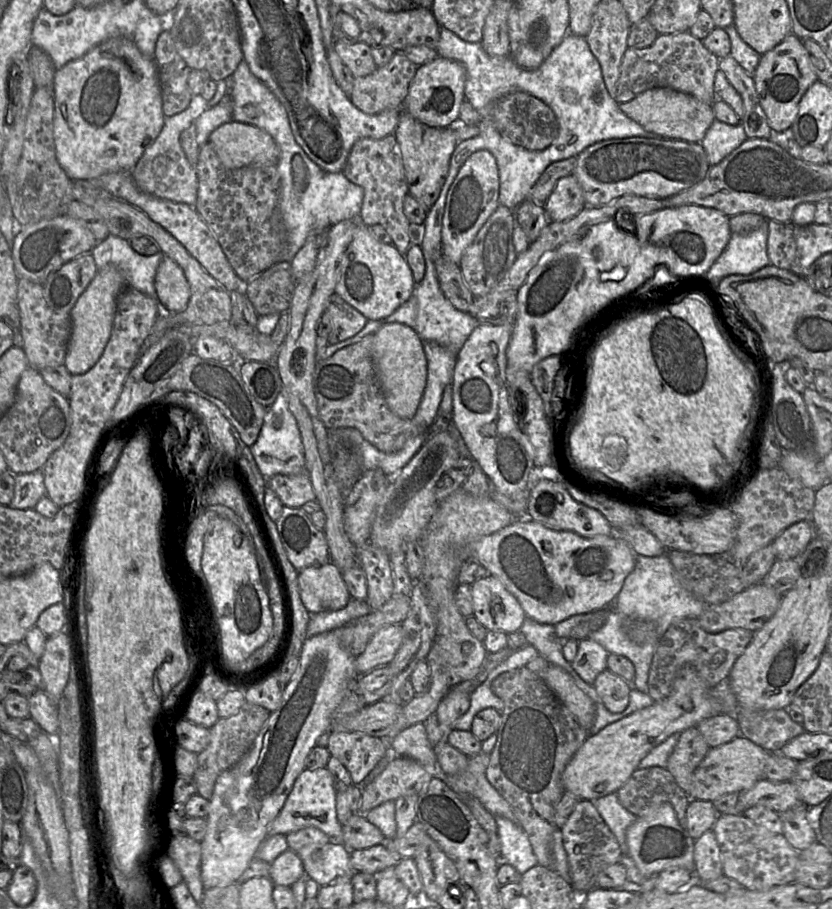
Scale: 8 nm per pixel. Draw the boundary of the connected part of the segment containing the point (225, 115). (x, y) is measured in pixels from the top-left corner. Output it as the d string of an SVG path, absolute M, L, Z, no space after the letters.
M226 95L217 105L208 107L195 119L199 147L208 143L209 136L219 126L233 120L233 101Z

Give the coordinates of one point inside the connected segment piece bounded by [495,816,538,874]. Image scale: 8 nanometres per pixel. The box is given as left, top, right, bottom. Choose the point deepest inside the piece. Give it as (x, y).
(516, 850)

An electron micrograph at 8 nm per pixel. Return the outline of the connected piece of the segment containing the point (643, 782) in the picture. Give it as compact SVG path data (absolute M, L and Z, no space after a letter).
M663 767L636 769L629 779L616 792L619 802L636 817L642 817L660 804L668 802L672 805L679 824L686 829L686 809L690 797L678 786L672 774Z

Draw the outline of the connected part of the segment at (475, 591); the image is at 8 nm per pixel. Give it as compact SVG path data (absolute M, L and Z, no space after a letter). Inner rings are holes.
M488 574L471 585L473 616L488 631L510 634L520 630L527 617L518 600L504 587L502 582Z

